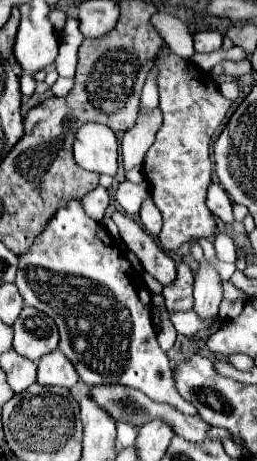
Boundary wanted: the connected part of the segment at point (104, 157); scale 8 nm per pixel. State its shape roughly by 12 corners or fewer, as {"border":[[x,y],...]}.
{"border":[[84,123],[74,139],[76,163],[116,175],[112,129]]}

